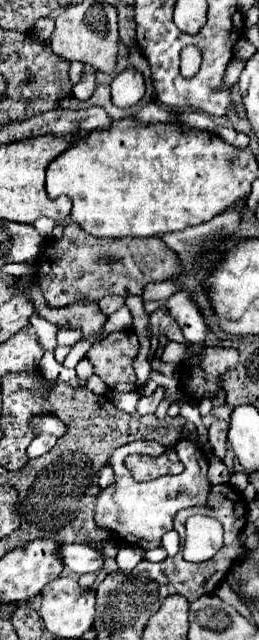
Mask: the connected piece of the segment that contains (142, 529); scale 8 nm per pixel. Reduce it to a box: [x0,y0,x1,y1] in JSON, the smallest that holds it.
[102,440,212,550]

